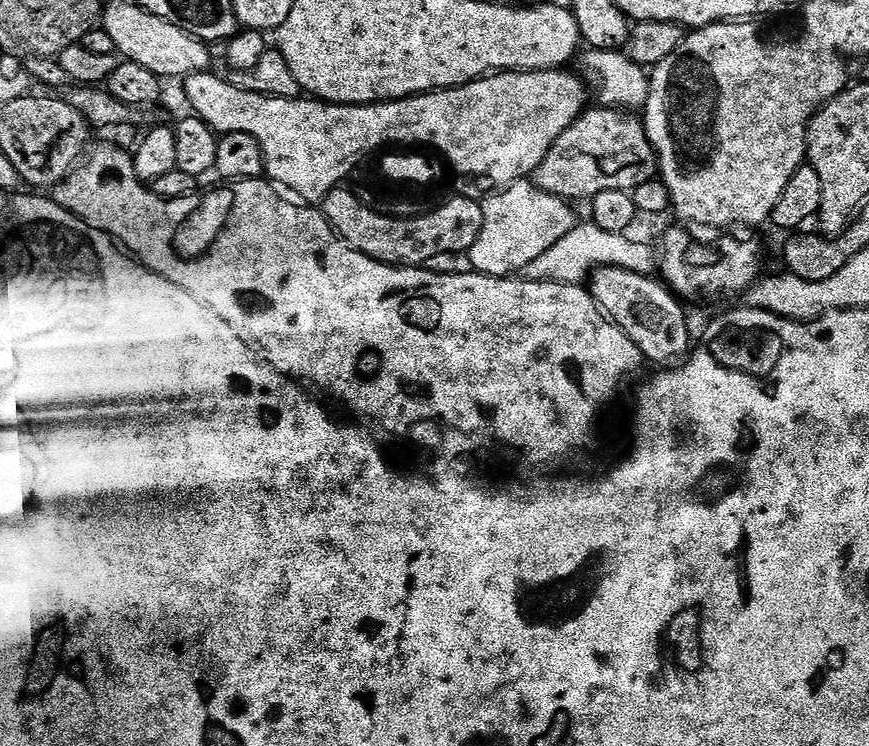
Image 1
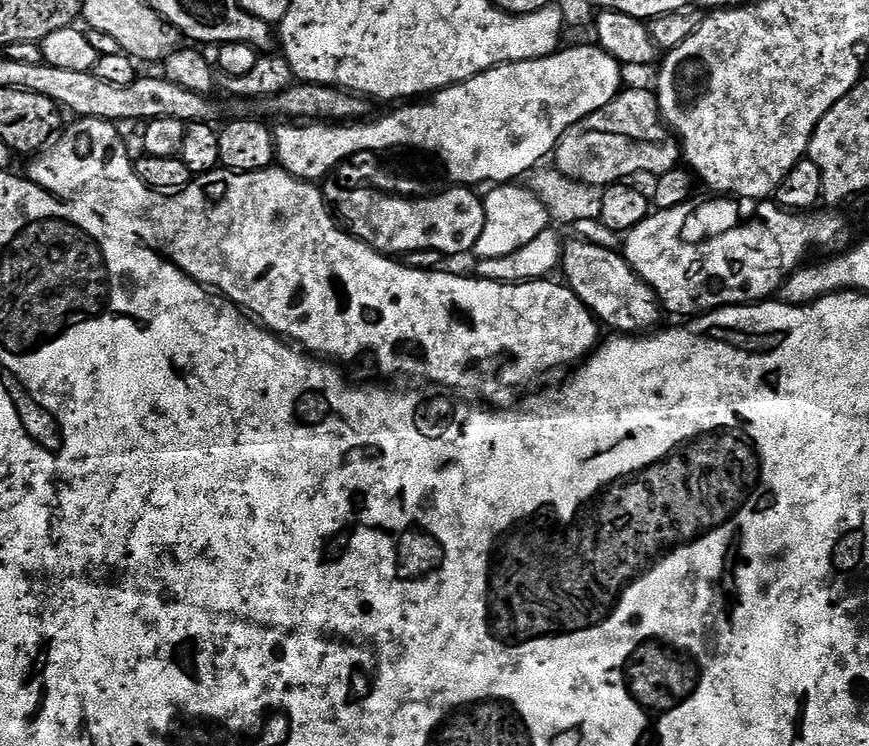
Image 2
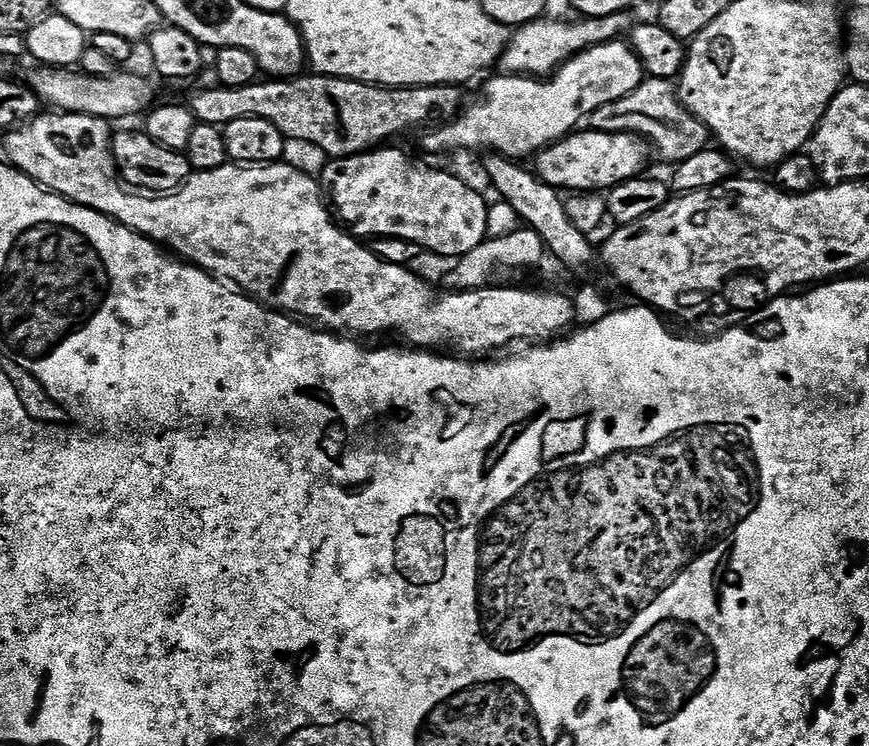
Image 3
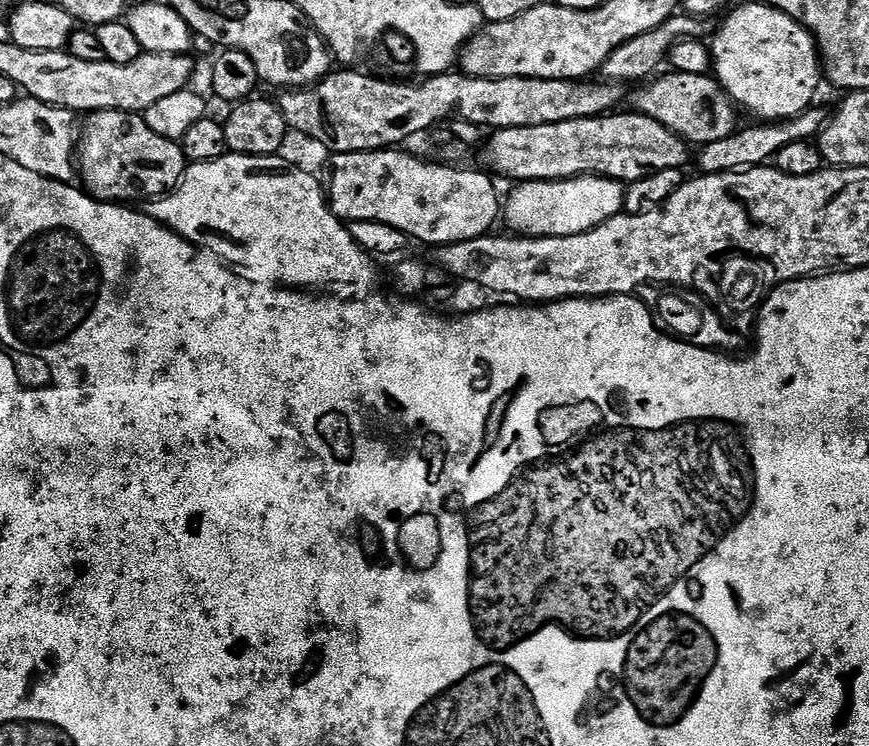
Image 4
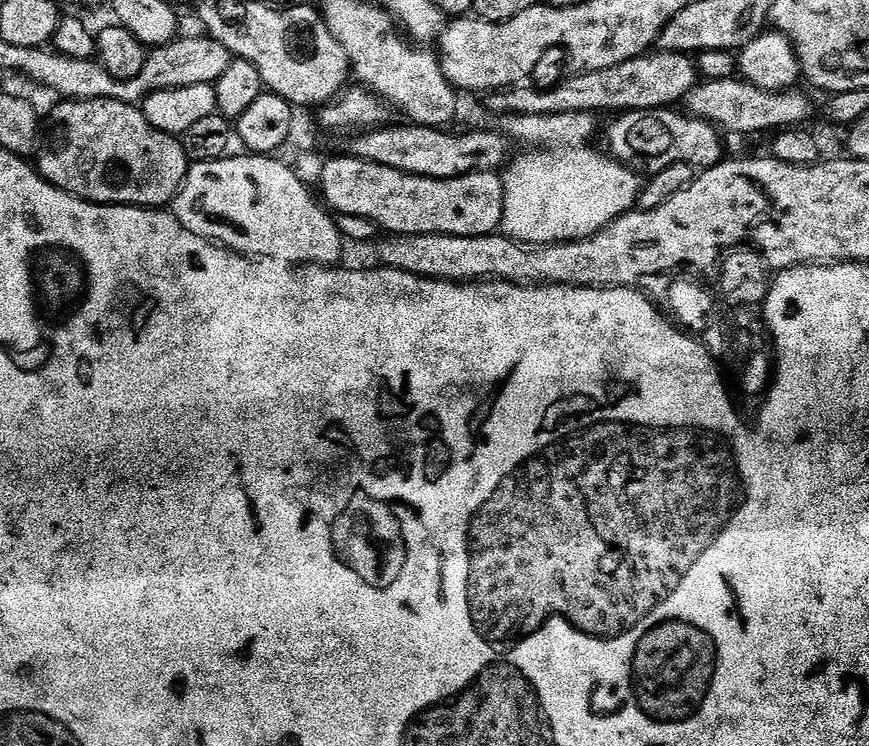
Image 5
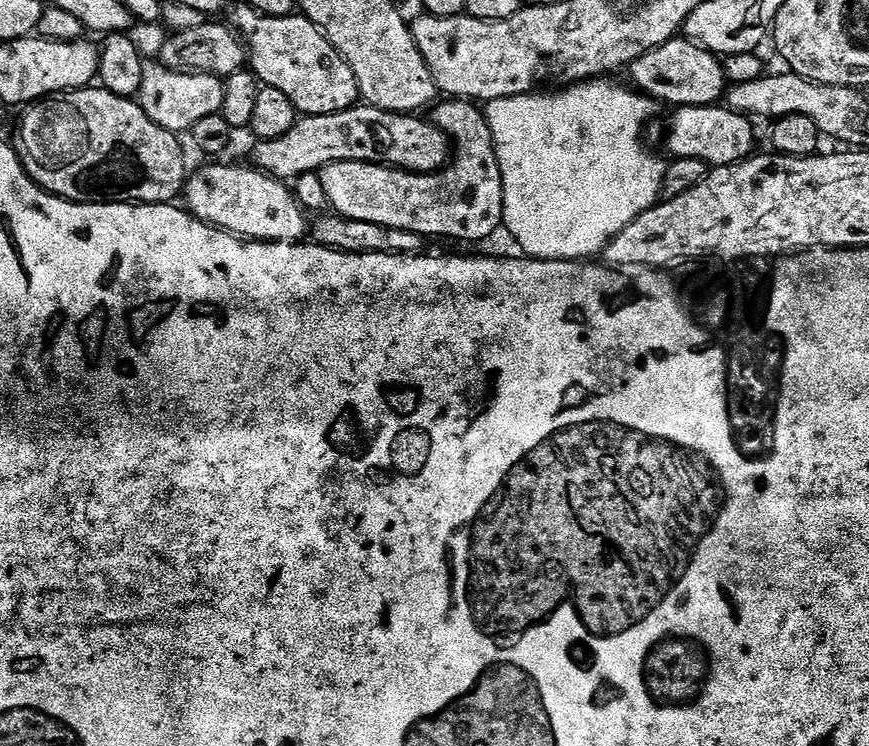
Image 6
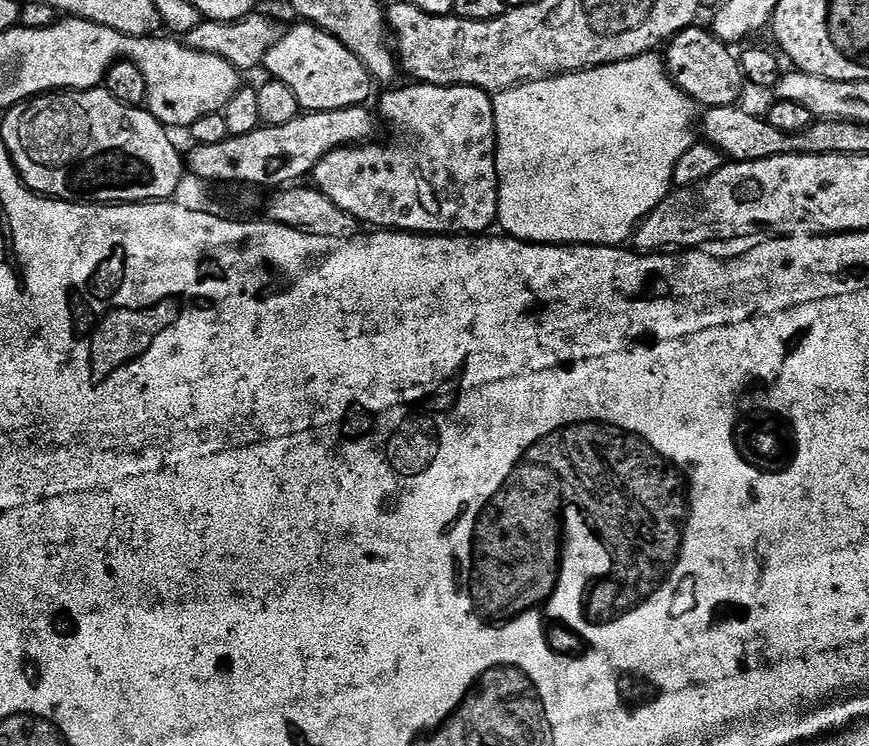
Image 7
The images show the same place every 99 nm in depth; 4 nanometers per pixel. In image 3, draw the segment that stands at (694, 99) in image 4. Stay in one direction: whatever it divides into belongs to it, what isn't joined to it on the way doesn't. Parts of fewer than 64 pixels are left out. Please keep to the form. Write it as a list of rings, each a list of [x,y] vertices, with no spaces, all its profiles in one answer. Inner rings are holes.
[[[645,79],[626,98],[613,104],[607,104],[592,113],[591,127],[598,132],[633,132],[635,136],[643,136],[649,145],[672,166],[677,166],[710,144],[710,133],[703,122],[680,101],[677,85],[671,80]]]

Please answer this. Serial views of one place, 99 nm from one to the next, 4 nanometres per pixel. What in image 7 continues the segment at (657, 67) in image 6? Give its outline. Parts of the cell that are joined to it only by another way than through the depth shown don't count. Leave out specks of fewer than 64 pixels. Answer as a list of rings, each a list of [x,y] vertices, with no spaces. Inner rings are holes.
[[[700,27],[687,28],[672,37],[666,48],[668,75],[691,100],[705,109],[739,105],[740,95],[746,89],[740,57],[723,40],[718,39],[715,32]]]

